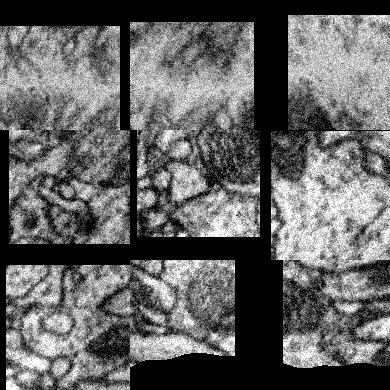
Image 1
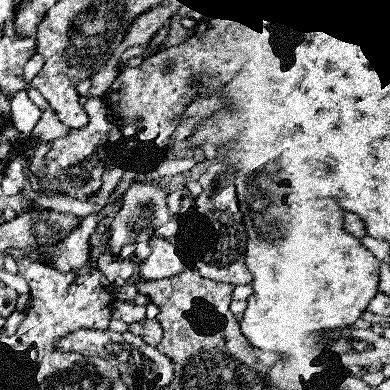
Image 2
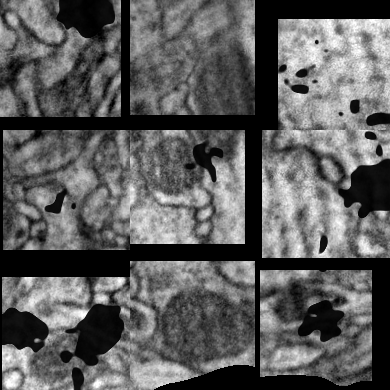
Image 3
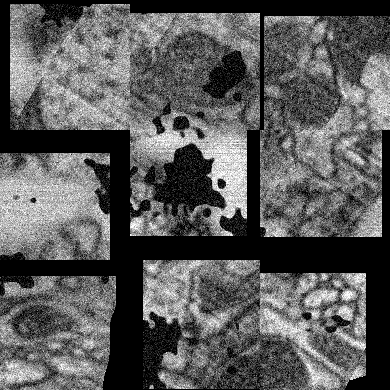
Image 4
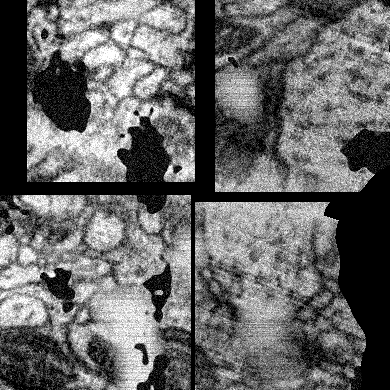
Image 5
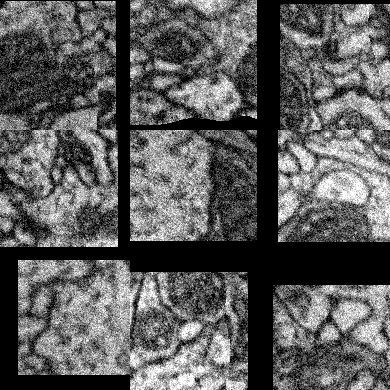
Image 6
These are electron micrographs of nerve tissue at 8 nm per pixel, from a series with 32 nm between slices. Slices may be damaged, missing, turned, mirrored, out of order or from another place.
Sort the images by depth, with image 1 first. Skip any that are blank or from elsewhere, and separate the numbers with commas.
1, 2, 3, 4, 6, 5

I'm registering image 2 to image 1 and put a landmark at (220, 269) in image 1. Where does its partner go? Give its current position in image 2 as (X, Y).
(218, 350)

